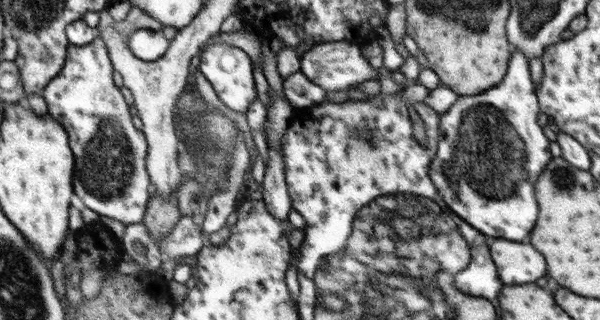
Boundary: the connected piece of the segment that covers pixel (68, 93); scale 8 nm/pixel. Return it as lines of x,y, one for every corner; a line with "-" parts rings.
100,37
83,47
70,44
65,67
41,95
48,105
48,115
56,118
69,131
76,155
76,179
73,182
82,203
99,216
112,217
130,225
143,221
153,188
146,167
147,141
145,135
132,124
129,106
112,79
114,70
108,49

